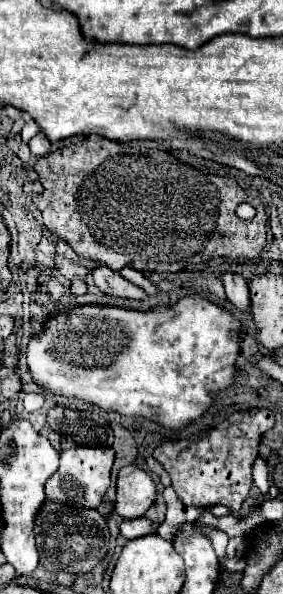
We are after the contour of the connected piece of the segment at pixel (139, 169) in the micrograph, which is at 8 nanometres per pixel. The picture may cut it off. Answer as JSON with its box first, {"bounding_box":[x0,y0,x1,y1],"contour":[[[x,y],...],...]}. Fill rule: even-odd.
{"bounding_box":[33,135,267,273],"contour":[[[89,135],[79,143],[67,143],[61,149],[43,155],[35,163],[35,171],[43,183],[43,193],[33,195],[33,203],[43,213],[43,223],[51,235],[69,243],[77,255],[113,271],[131,267],[141,273],[177,273],[215,257],[229,257],[243,263],[257,259],[267,243],[267,213],[261,199],[249,197],[235,179],[223,177],[221,185],[219,175],[203,173],[167,151],[133,149],[127,143]],[[239,203],[251,203],[257,209],[257,215],[251,221],[237,219],[235,207]]]}

